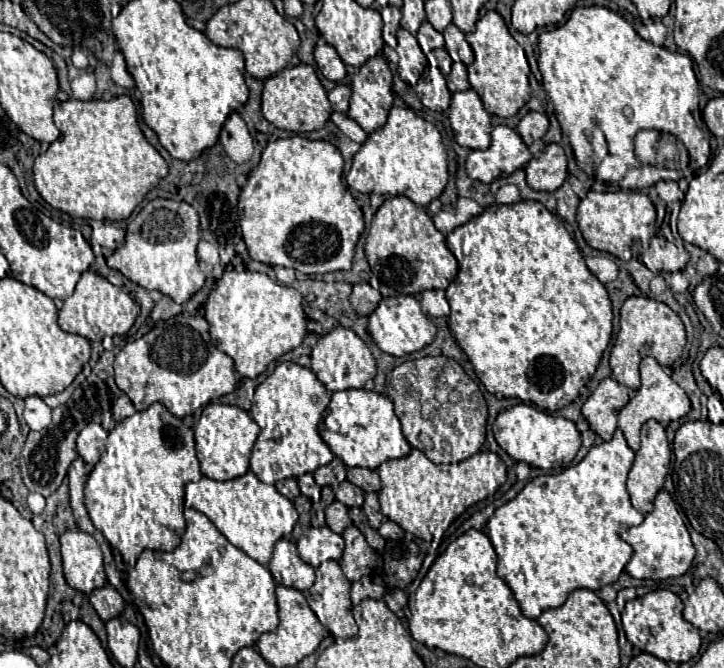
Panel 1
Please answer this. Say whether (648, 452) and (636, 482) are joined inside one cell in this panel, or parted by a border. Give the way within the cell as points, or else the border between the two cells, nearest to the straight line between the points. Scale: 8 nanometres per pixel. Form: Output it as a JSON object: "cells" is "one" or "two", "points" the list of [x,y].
{"cells":"one","points":[[638,467]]}

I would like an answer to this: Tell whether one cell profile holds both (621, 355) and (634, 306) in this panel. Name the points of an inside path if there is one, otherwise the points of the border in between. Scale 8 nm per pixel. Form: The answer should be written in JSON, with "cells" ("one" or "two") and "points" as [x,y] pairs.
{"cells":"one","points":[[639,334]]}

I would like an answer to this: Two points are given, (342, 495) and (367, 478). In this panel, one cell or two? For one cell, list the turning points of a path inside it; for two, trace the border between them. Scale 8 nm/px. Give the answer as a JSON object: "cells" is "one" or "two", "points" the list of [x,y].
{"cells":"two","points":[[346,480],[349,480],[351,483],[353,483],[353,485],[357,485],[357,487],[359,487],[359,489],[362,489],[366,494]]}

